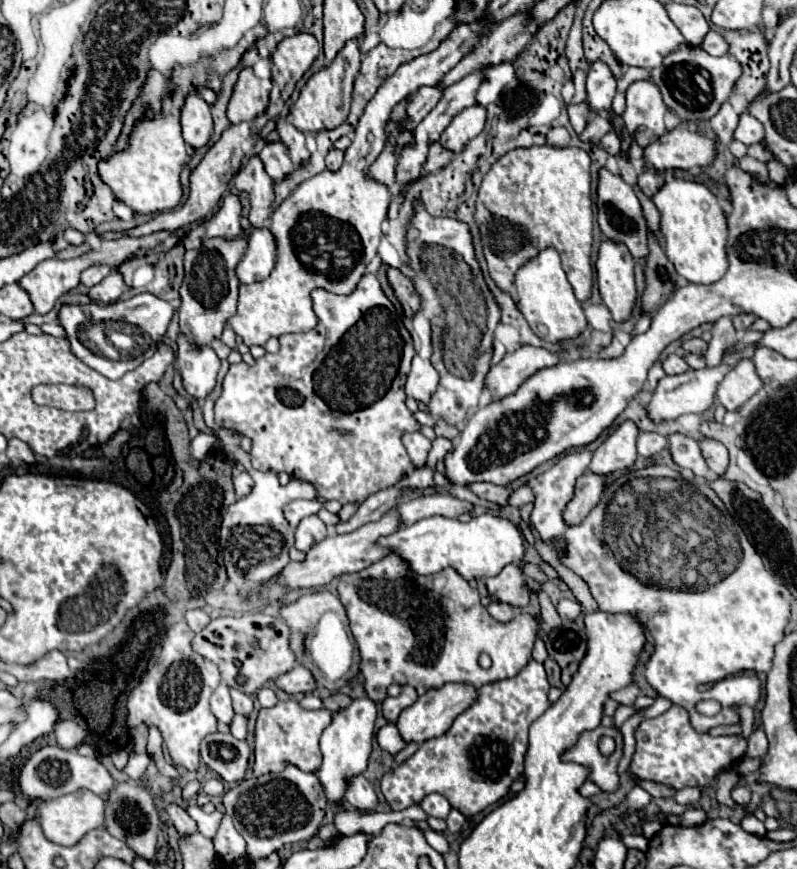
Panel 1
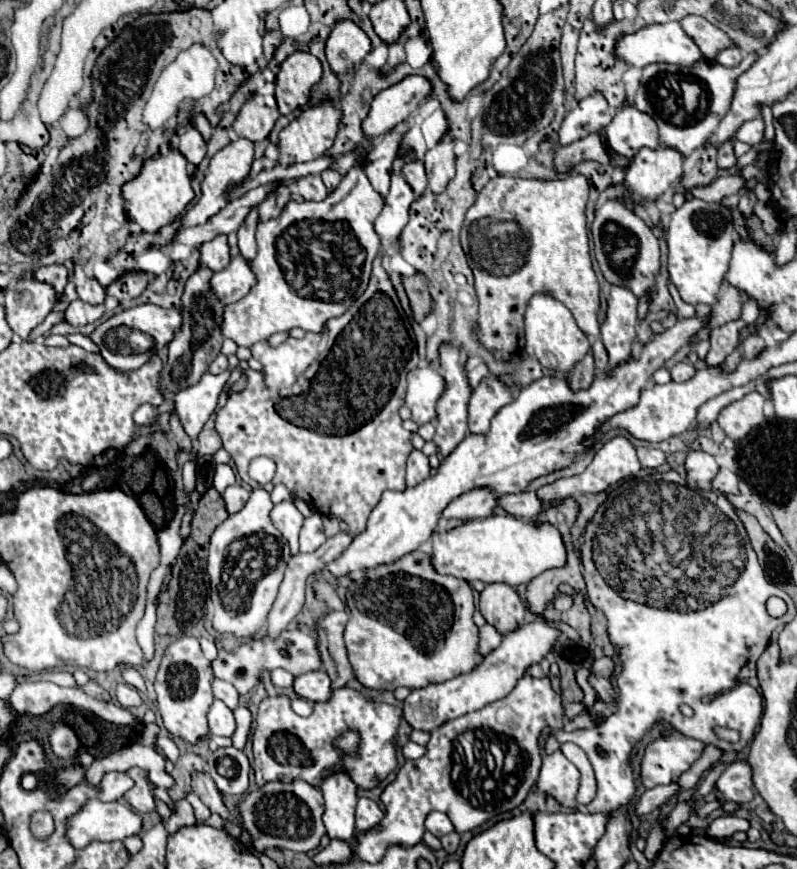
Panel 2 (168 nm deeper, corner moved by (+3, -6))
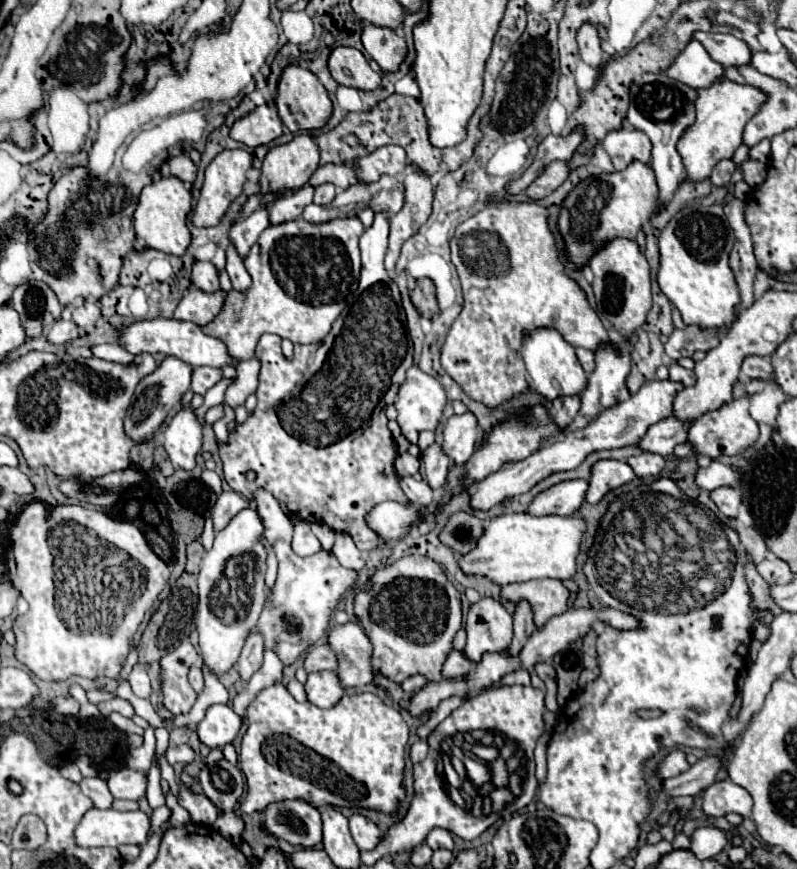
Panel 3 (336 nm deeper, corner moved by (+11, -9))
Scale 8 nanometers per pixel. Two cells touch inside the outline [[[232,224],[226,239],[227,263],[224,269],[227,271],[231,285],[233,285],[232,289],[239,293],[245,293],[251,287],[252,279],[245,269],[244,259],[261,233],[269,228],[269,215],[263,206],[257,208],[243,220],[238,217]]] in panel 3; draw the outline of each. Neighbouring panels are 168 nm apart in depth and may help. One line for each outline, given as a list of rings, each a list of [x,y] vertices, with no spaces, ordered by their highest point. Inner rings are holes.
[[[263,206],[243,220],[238,217],[232,224],[226,241],[233,246],[234,252],[238,253],[241,260],[244,260],[261,233],[269,228],[269,215]]]
[[[230,243],[225,245],[225,249],[227,263],[224,269],[226,269],[231,285],[233,285],[232,289],[239,293],[245,293],[251,287],[252,279],[247,269],[245,269],[244,260],[241,260],[238,253],[234,252],[234,248]]]

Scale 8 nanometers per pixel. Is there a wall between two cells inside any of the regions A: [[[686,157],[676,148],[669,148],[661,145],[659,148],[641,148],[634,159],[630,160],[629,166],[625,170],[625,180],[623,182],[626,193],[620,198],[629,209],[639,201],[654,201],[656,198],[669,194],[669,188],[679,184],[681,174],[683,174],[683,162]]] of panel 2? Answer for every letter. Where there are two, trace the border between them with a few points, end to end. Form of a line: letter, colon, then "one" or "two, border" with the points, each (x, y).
A: one

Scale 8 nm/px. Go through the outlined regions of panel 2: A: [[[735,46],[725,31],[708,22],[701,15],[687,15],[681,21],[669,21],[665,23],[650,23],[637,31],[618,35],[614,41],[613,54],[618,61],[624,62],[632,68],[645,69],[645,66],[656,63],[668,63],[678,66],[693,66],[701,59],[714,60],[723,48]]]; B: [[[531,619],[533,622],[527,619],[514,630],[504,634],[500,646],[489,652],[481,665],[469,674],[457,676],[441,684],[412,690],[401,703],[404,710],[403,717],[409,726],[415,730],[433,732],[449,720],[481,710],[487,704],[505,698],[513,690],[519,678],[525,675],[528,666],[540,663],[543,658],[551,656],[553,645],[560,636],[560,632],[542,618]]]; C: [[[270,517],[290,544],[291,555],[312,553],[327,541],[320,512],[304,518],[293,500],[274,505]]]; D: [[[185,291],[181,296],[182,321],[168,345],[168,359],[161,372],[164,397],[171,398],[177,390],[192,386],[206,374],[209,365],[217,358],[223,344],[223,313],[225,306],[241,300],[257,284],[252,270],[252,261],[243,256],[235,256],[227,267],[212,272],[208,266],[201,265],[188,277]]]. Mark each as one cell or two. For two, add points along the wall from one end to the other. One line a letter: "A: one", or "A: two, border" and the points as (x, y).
A: two, border (680, 21), (681, 28), (704, 58)
B: one
C: two, border (304, 518), (297, 536), (298, 550), (300, 552)
D: two, border (214, 273), (211, 277), (212, 291), (226, 304)

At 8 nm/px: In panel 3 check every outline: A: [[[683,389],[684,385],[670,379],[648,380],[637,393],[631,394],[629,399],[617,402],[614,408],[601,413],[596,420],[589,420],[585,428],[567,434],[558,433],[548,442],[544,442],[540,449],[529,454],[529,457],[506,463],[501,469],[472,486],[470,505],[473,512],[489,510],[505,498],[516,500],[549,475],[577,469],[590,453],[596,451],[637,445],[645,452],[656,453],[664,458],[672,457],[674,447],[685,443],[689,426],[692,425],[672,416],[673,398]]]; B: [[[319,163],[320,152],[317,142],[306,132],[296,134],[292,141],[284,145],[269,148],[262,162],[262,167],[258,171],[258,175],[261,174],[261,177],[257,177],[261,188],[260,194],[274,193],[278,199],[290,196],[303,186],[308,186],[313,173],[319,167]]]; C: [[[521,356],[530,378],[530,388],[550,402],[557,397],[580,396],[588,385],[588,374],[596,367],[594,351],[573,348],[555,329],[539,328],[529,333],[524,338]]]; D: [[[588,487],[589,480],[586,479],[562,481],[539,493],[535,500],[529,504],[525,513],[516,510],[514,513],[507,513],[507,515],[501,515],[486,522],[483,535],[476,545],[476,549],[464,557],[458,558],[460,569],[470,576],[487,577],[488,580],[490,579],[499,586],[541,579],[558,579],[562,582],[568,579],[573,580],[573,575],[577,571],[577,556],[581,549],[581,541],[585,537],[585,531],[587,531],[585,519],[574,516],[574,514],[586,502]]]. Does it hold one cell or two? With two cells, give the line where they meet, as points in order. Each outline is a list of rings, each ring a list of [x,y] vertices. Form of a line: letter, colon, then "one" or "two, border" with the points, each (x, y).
A: two, border (671, 416), (666, 416), (655, 424), (651, 424), (636, 444)
B: one
C: two, border (575, 348), (574, 353), (578, 363), (588, 373)
D: two, border (525, 512), (536, 515), (573, 515)

